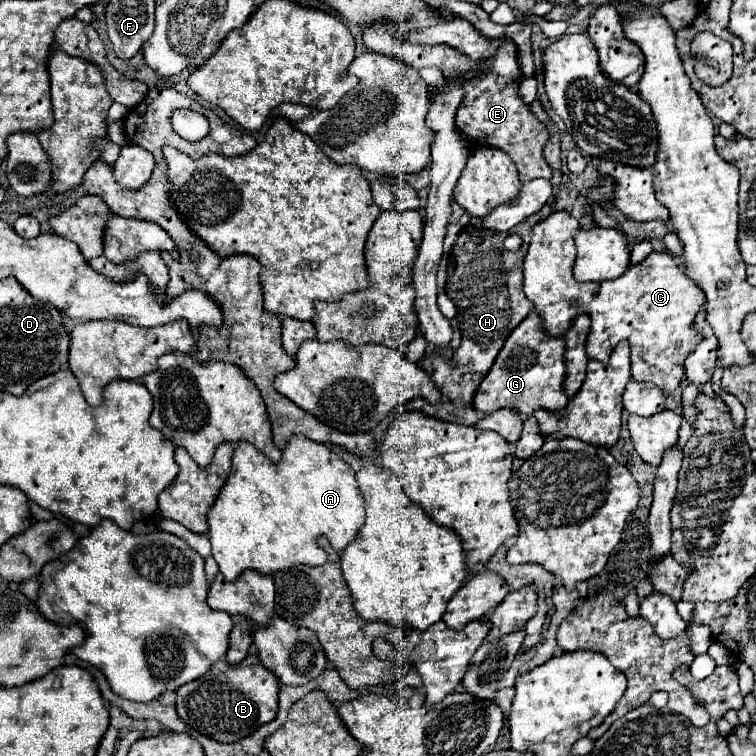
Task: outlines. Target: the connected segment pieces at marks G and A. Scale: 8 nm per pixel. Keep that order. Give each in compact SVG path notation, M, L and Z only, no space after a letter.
M535 311L529 313L507 337L493 367L479 383L473 395L473 407L485 415L491 415L499 409L513 409L519 413L521 421L527 421L537 409L547 409L553 413L565 409L569 399L561 387L565 379L563 353L565 341L543 333L539 315Z
M293 437L279 463L267 461L251 443L239 443L233 455L233 469L209 513L209 541L219 571L227 581L235 581L243 571L253 569L261 575L287 571L295 565L319 567L327 561L327 553L317 547L317 539L325 535L335 551L343 551L365 523L363 495L355 479L355 471L327 445Z

